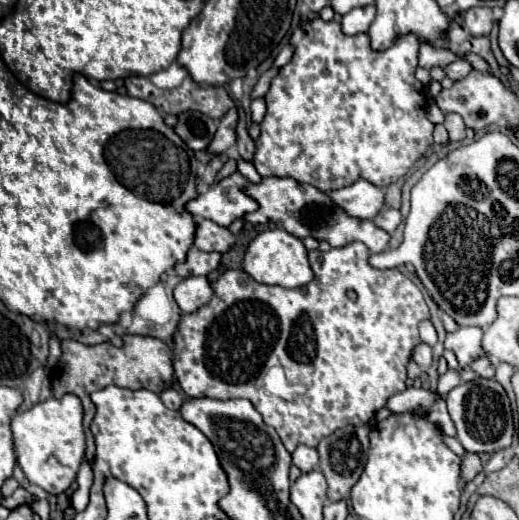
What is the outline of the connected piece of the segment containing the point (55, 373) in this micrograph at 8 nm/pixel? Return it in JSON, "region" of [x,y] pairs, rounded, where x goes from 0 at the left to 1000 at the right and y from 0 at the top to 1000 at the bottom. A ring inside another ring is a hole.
{"region":[[[239,644],[239,663],[220,667],[216,660],[189,660],[189,663],[162,663],[143,652],[119,656],[119,687],[112,690],[108,706],[100,710],[96,733],[100,733],[100,760],[127,760],[143,756],[154,763],[162,779],[162,833],[166,833],[166,883],[181,883],[181,840],[173,837],[173,813],[181,806],[181,775],[173,767],[173,756],[208,744],[227,740],[239,748],[289,748],[297,756],[308,756],[312,748],[331,740],[331,671],[285,644]]]}

